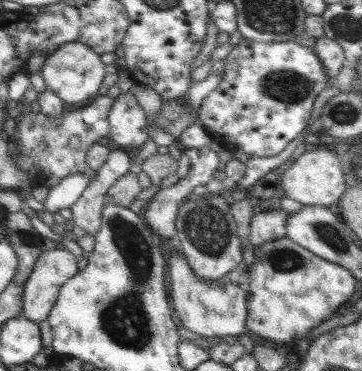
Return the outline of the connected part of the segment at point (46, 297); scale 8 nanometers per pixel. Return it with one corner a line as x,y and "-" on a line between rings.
66,249
42,251
23,289
23,317
38,324
47,321
62,286
78,274
77,260

